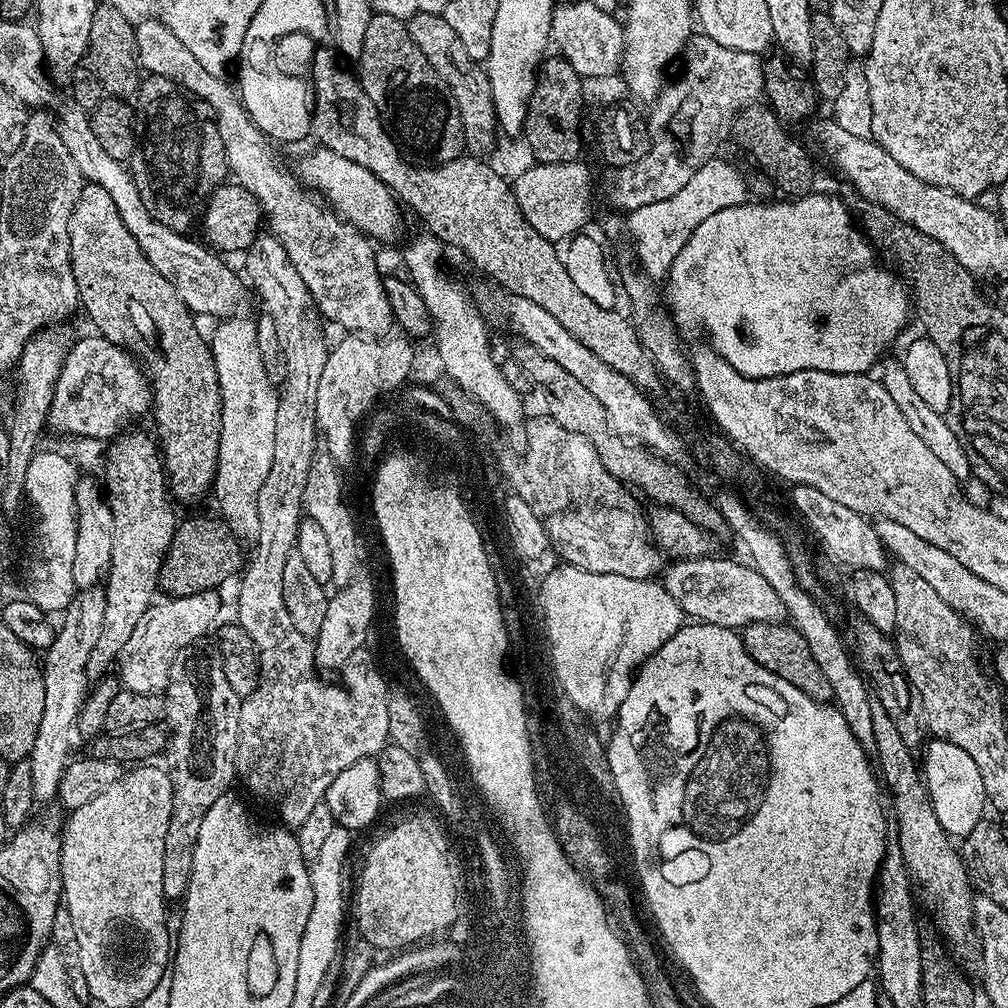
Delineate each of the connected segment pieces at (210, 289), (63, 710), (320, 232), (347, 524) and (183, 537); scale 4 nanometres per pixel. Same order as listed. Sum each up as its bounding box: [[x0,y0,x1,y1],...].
[[58,102,241,318],[30,586,106,802],[136,18,394,337],[303,453,360,589],[159,517,244,597]]

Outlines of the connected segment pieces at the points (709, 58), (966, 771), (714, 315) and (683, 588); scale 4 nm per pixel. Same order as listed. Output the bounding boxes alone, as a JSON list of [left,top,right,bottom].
[[670,34,765,145],[922,739,988,838],[662,194,910,378],[663,555,788,630]]

